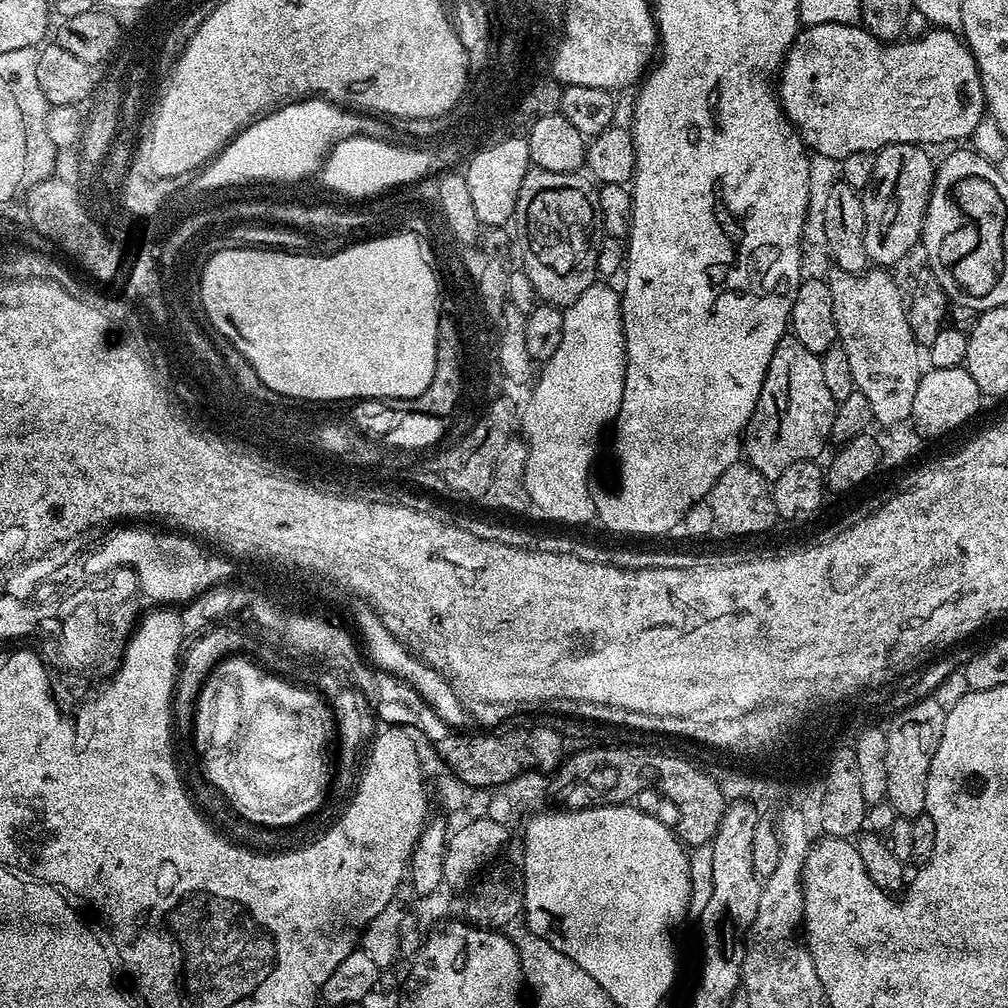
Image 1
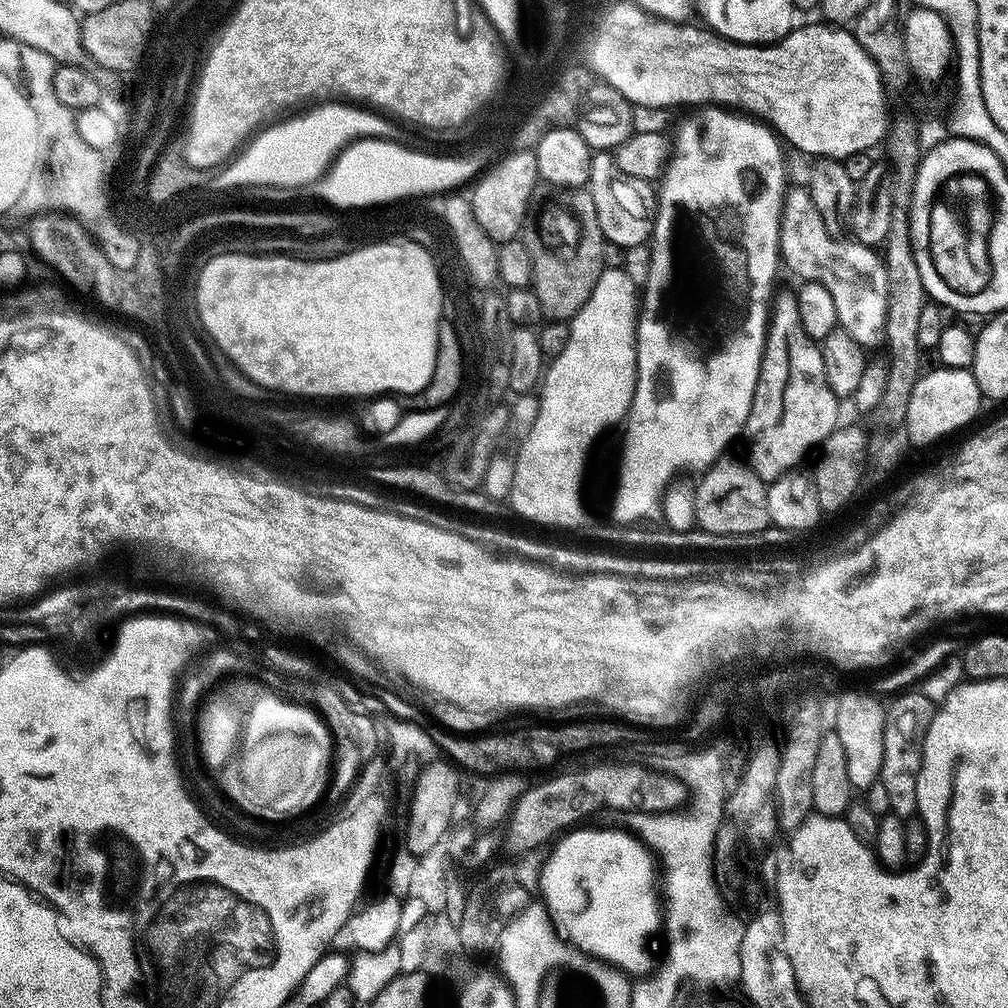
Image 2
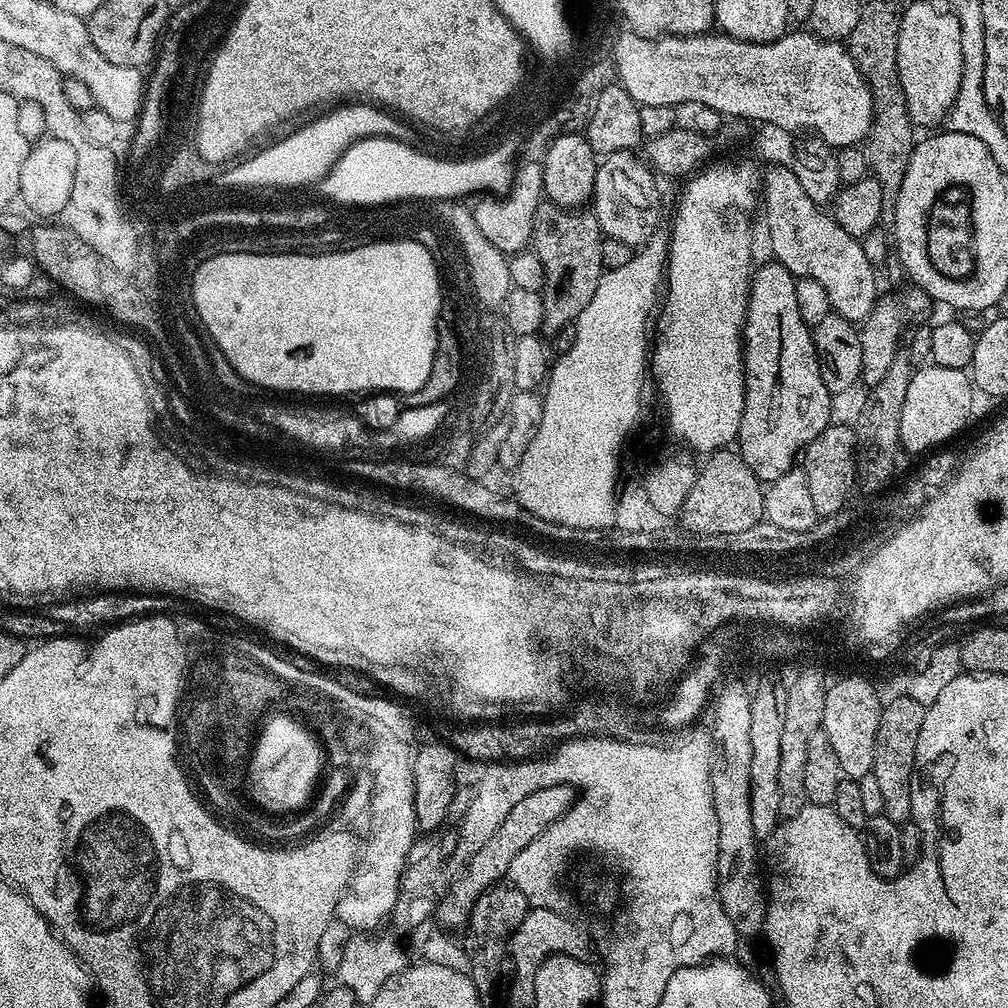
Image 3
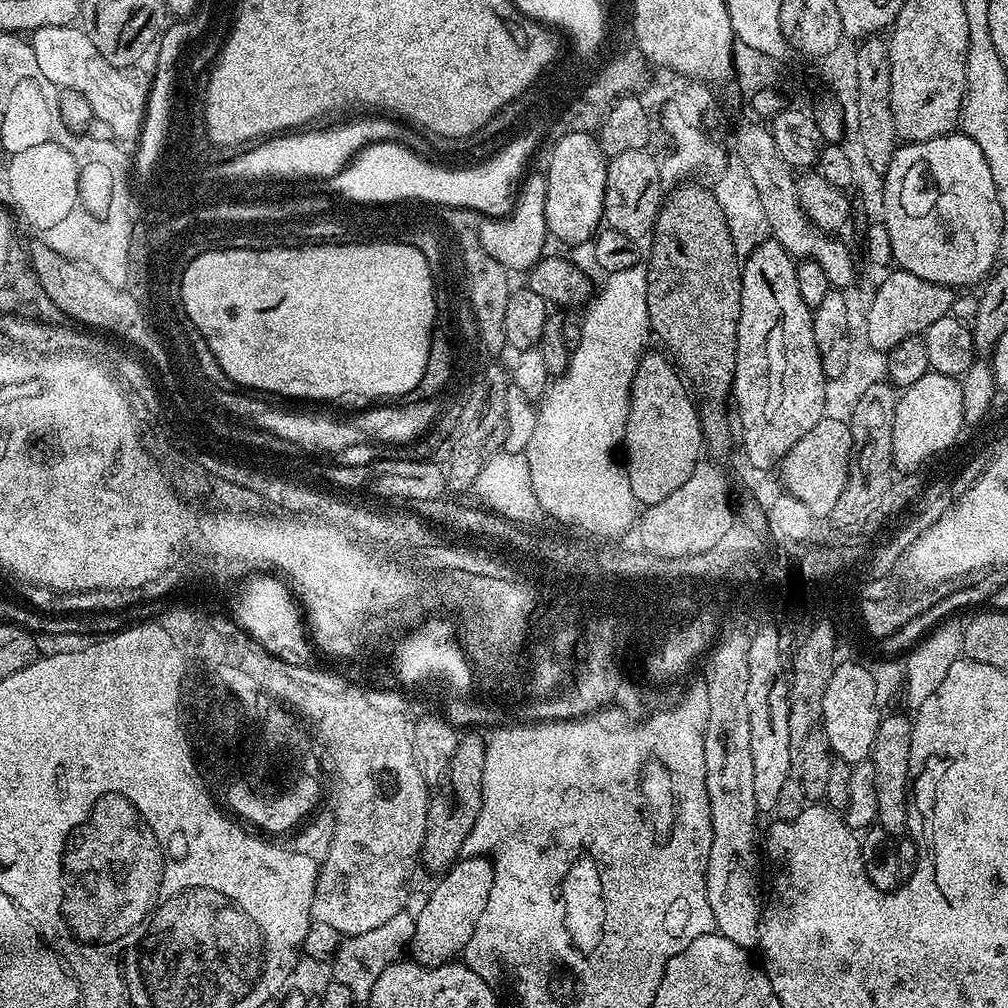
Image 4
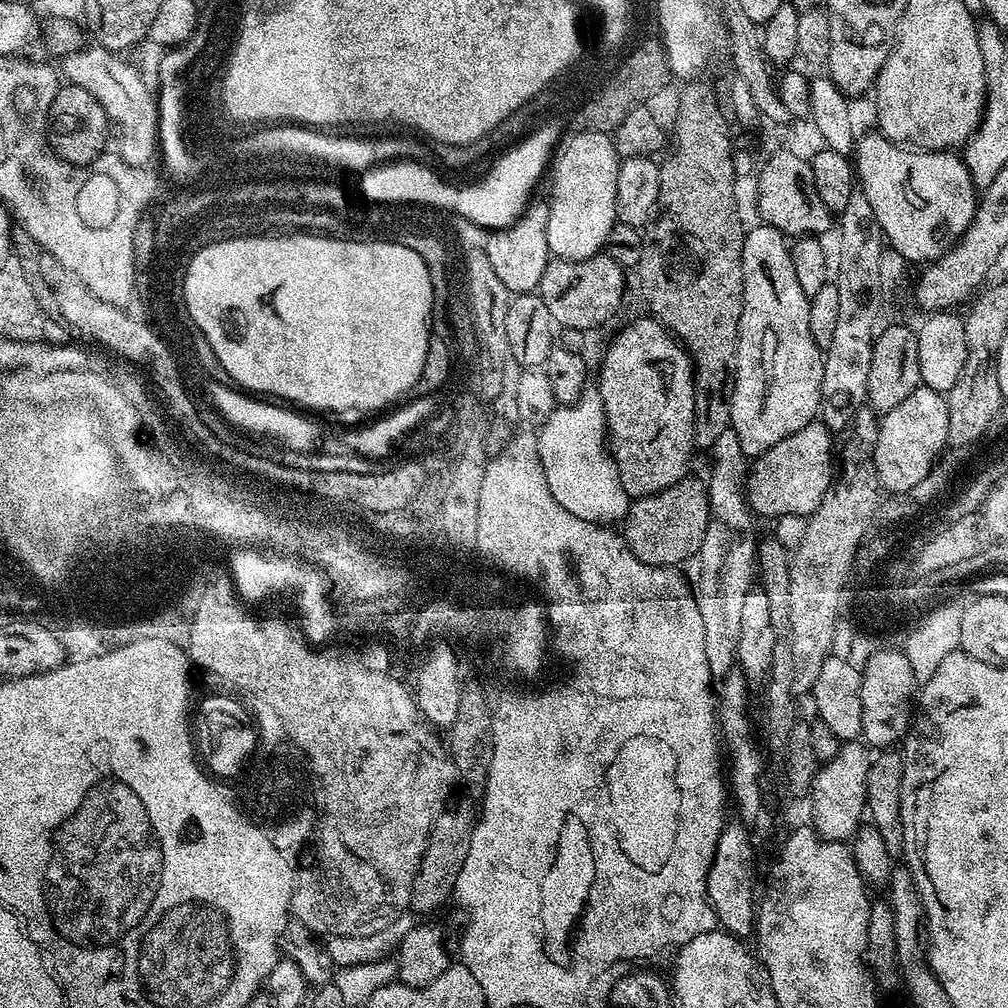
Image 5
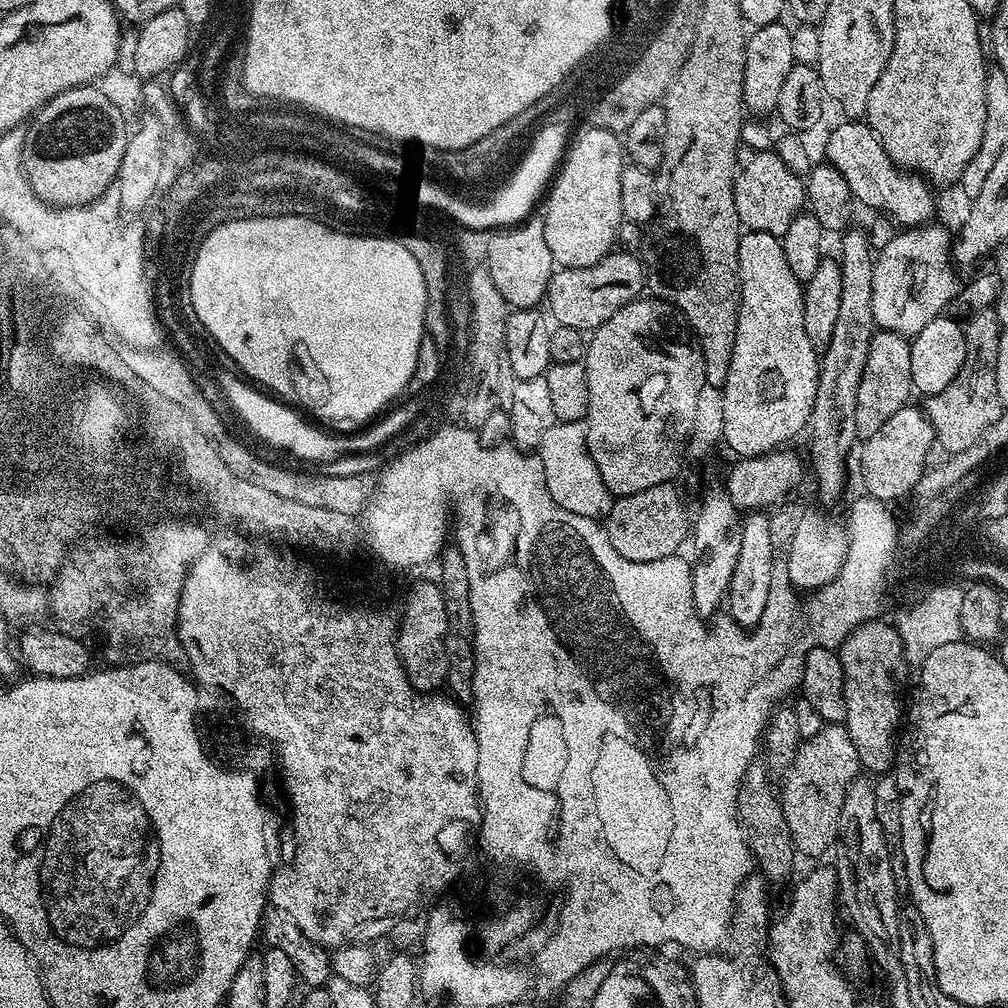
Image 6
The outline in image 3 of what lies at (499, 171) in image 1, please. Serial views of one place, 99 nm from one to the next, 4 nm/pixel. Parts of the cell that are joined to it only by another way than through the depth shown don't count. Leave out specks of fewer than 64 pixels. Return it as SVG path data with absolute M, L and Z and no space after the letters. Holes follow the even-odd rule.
M523 161L516 169L516 178L512 181L511 188L507 192L496 195L488 194L476 205L472 204L470 211L478 230L482 230L485 236L498 250L505 254L523 252L532 243L532 227L534 226L534 214L536 208L545 199L544 194L544 170L539 164Z

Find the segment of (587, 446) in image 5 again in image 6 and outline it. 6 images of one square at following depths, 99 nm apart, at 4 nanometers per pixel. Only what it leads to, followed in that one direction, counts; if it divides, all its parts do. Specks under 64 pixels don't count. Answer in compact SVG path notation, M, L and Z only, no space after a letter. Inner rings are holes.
M580 422L553 424L547 431L543 444L546 455L542 458L542 470L546 474L546 486L554 502L558 502L558 506L570 510L570 514L582 514L591 520L600 520L607 517L614 497L606 482L602 482L602 474L598 474L598 466L594 466L590 458L584 430L585 425Z

